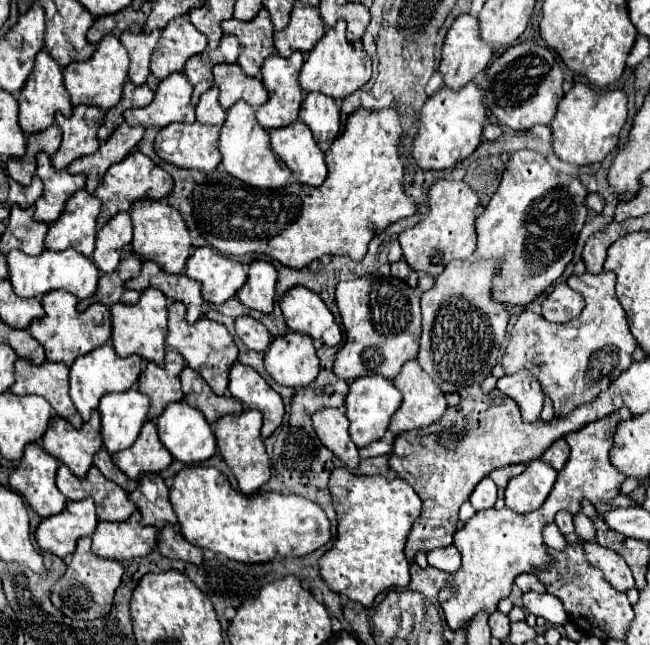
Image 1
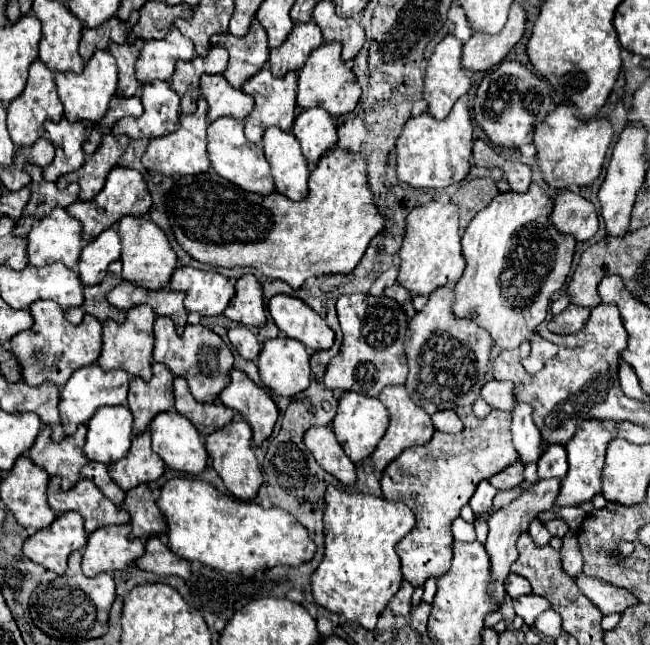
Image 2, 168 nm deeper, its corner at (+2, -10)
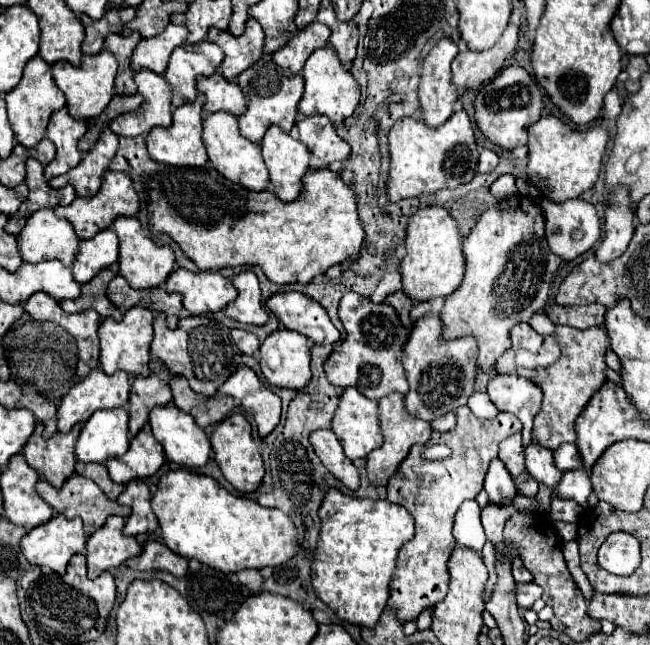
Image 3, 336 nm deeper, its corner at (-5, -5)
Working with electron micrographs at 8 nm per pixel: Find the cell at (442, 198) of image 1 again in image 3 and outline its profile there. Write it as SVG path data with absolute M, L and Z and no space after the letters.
M426 206L410 218L406 236L406 256L400 262L400 274L402 274L402 290L414 302L446 298L460 286L464 276L462 238L448 210L444 210L442 206Z

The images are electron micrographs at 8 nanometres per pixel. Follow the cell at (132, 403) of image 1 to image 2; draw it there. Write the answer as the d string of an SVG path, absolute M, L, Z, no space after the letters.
M125 405L119 407L99 407L99 411L93 415L93 419L87 423L87 443L85 443L85 455L91 461L99 463L113 463L127 455L131 441L133 441L133 415Z

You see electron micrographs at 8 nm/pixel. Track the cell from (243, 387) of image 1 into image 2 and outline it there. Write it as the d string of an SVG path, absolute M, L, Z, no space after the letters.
M231 371L231 383L221 391L219 399L249 421L249 425L253 427L255 445L261 445L273 433L279 409L269 393L263 387L255 385L243 371Z

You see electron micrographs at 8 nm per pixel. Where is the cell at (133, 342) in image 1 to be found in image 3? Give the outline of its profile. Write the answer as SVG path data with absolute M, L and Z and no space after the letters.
M134 306L126 310L124 318L120 322L106 318L100 324L98 336L100 336L100 368L106 374L114 374L116 370L126 370L132 376L146 376L150 374L148 362L150 362L150 340L152 340L152 312L142 306Z

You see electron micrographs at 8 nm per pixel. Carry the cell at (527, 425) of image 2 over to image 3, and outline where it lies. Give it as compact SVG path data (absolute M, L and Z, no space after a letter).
M532 442L528 448L526 448L526 468L530 472L530 476L548 486L552 492L554 488L558 486L560 478L562 478L562 472L554 466L554 456L552 456L552 450L548 448L542 448L538 446L536 442Z

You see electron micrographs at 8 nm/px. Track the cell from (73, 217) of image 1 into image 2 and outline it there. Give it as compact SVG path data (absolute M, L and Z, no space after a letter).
M55 209L51 215L35 223L27 235L27 241L31 265L43 267L61 261L73 271L77 269L83 249L83 235L81 223L75 221L75 217L67 215L67 209Z

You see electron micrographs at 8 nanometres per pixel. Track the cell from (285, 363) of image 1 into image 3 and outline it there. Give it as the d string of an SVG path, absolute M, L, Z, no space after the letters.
M278 328L260 344L260 370L272 386L304 388L312 378L308 338L288 328Z

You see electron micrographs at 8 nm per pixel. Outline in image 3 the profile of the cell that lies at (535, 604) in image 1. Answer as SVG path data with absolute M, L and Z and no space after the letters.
M534 582L516 584L514 594L516 594L516 604L520 608L530 608L542 596L542 588L538 584L534 584Z

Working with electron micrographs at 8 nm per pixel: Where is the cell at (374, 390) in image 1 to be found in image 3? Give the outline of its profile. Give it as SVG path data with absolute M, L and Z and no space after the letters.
M346 388L340 396L332 418L332 432L340 440L346 458L360 460L382 446L378 426L378 402L368 400L354 388Z

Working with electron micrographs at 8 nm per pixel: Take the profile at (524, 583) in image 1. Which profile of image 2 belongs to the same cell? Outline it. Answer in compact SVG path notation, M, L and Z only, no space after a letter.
M509 573L507 581L505 581L505 591L511 595L511 597L521 597L521 595L531 595L533 589L531 589L531 583L527 583L527 579L515 575L515 573Z

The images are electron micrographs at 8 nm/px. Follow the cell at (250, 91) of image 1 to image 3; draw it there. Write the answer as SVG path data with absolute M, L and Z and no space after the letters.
M218 72L208 78L198 78L196 86L206 96L204 114L214 114L222 110L222 112L240 116L246 110L246 98L238 90L238 84L224 80L222 74Z

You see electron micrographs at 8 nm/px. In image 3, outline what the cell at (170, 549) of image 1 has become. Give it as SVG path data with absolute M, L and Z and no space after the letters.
M148 540L142 546L142 554L136 560L136 570L166 570L180 578L188 572L188 560L174 554L162 542Z

